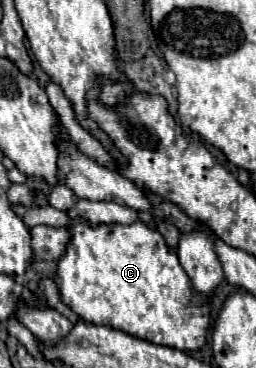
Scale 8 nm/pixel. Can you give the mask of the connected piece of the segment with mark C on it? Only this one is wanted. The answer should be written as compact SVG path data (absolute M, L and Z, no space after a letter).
M80 221L70 225L68 231L70 241L56 267L56 285L60 299L86 323L106 325L132 337L180 351L194 351L204 345L206 329L210 323L208 299L192 289L190 279L182 269L176 253L168 249L164 237L158 231L150 229L142 221L136 221L132 225L90 225L86 221Z

